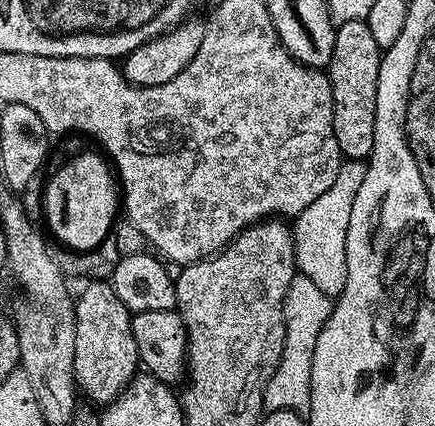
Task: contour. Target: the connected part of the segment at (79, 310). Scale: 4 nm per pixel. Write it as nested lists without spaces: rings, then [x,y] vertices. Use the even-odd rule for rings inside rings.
[[[87,282],[82,285],[83,293],[74,297],[75,337],[73,338],[73,370],[75,387],[92,400],[95,406],[113,403],[131,385],[140,371],[137,342],[133,342],[131,329],[132,313],[117,298],[107,282]]]

